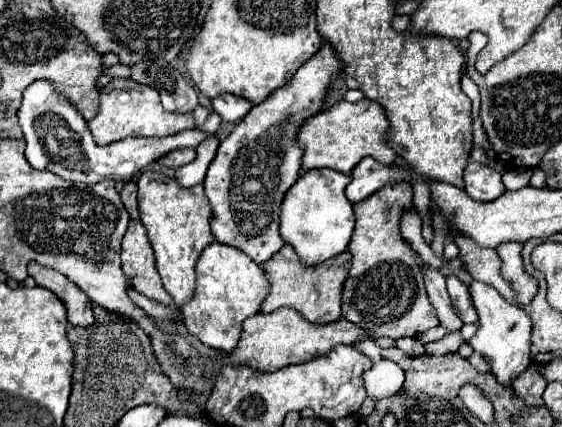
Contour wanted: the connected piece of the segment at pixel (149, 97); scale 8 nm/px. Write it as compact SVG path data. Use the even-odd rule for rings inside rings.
M114 78L104 88L100 88L100 106L98 114L88 122L92 138L96 144L104 146L128 136L136 138L164 138L178 134L188 128L196 128L192 114L166 112L160 104L158 90L142 86L130 78Z

